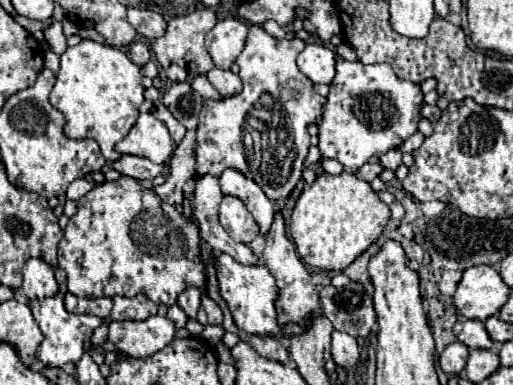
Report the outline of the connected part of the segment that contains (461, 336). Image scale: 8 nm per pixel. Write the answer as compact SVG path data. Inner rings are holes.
M461 317L455 327L453 327L457 339L465 343L469 349L491 349L493 339L487 335L487 329L483 327L481 321L475 319L465 319Z

